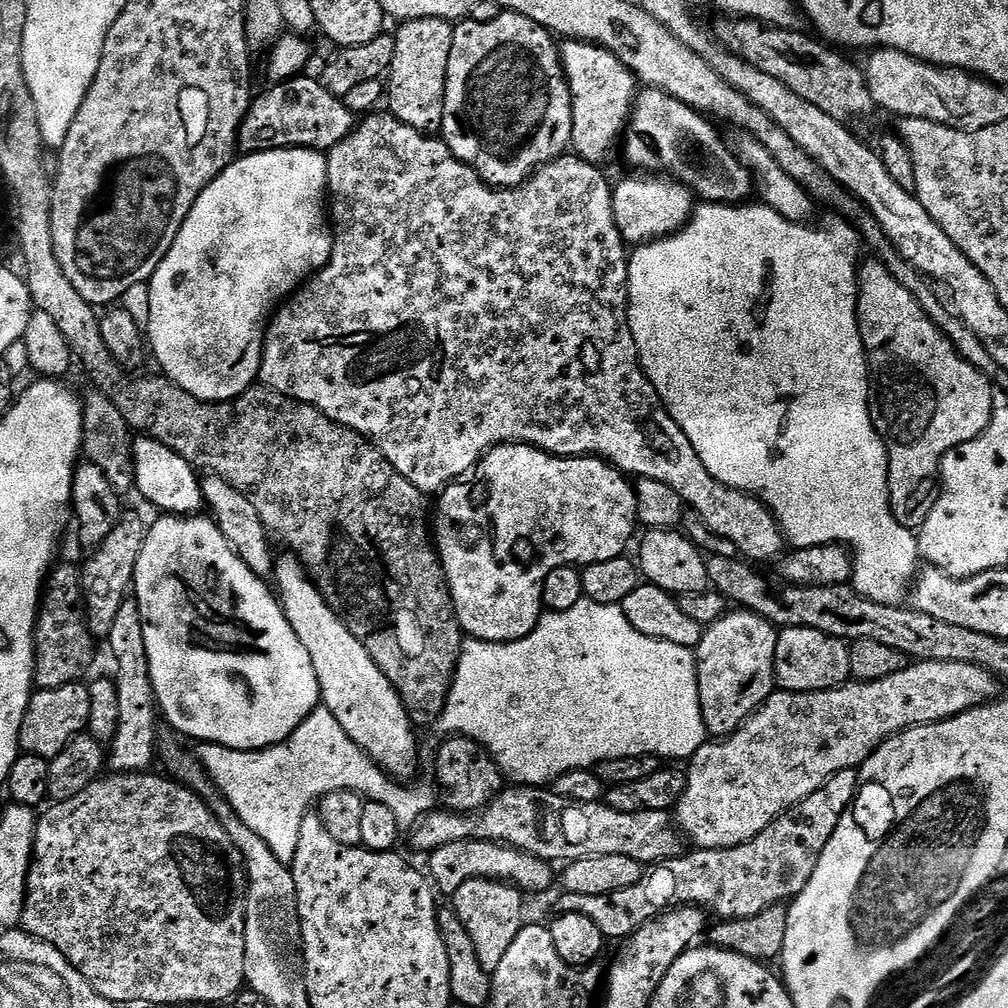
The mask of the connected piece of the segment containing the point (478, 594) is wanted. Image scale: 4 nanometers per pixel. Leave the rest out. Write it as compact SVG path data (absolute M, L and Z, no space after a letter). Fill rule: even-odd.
M497 444L484 453L470 478L463 482L448 485L439 493L437 504L434 504L434 543L440 553L440 564L448 579L448 589L452 595L452 608L456 611L456 620L461 629L471 639L484 640L487 644L509 644L512 640L526 638L539 622L542 615L542 586L550 570L558 570L567 564L587 566L594 562L610 562L629 550L628 543L637 535L636 490L633 481L618 469L613 468L606 460L595 456L551 456L540 448L531 448L529 444Z

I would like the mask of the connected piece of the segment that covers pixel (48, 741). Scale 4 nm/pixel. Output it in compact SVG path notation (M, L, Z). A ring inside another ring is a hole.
M77 682L33 691L28 698L26 714L20 727L20 751L46 761L53 760L55 756L62 754L62 750L66 750L73 738L87 729L89 718L90 690L87 683Z

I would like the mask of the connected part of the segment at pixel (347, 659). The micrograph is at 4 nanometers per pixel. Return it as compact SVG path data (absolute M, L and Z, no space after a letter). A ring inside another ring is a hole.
M284 554L284 557L277 559L274 564L274 584L278 593L280 607L283 608L294 634L298 634L298 642L306 646L306 651L310 653L310 662L314 662L314 674L318 674L318 686L320 687L320 698L323 707L330 709L334 718L338 718L338 726L350 734L350 738L356 745L369 756L379 768L384 769L389 776L401 781L408 782L417 775L416 772L416 736L412 719L408 717L408 712L404 709L404 703L394 690L394 686L378 670L374 658L362 646L354 634L342 622L342 618L329 606L326 598L317 590L315 584L308 579L304 565L296 556Z

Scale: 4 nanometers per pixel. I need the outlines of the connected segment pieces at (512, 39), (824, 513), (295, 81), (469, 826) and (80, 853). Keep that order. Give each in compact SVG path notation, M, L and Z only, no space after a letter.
M501 11L494 22L474 22L465 18L453 27L452 49L450 50L450 62L446 74L446 98L444 99L444 117L440 123L440 132L445 144L453 154L466 166L470 166L486 183L494 188L519 188L525 180L552 160L565 155L569 151L572 142L572 95L568 89L568 79L564 77L564 66L560 63L560 48L554 39L553 33L547 28L538 26L530 18L526 18L517 12Z
M701 203L692 213L691 220L670 236L664 236L661 240L649 240L648 243L639 245L629 255L628 258L628 325L632 331L632 337L636 343L636 353L640 356L640 365L644 367L644 372L648 375L648 381L654 386L654 390L660 395L660 403L667 412L682 426L682 434L690 438L690 446L702 458L706 470L718 482L722 482L731 488L737 488L740 492L747 492L750 496L755 496L757 500L763 502L764 507L776 517L776 523L780 525L781 532L784 533L787 543L792 548L813 548L816 544L842 544L847 546L856 565L852 571L851 585L858 594L870 598L874 602L883 604L903 605L909 595L912 582L916 578L916 573L922 564L920 555L920 541L917 533L911 528L904 528L892 516L892 507L888 497L888 447L884 445L884 440L876 432L876 427L872 424L872 415L868 409L868 393L870 391L870 377L868 375L868 355L864 352L864 343L858 330L858 318L856 317L856 294L858 291L858 264L852 261L848 255L855 250L858 245L858 232L851 223L832 224L828 232L819 232L816 228L808 228L807 223L796 224L793 220L787 220L778 214L773 208L759 206L760 208L744 208L748 206L733 206L730 204L710 204Z
M308 74L293 76L290 80L281 80L271 85L269 92L264 92L253 99L248 107L246 118L240 127L238 148L241 153L269 152L275 148L315 148L318 152L327 153L328 149L338 146L348 137L358 123L357 113L350 111L341 97L330 94L320 85L319 79L308 77Z
M544 786L505 787L487 806L476 812L427 812L410 829L410 836L413 850L423 854L438 850L438 846L450 846L450 842L489 840L549 862L622 854L622 858L634 858L642 865L655 866L674 859L682 852L681 833L674 827L668 812L642 810L626 814L622 810L614 810L606 802L567 800Z
M151 771L117 772L101 775L100 779L94 781L90 786L86 786L86 790L82 790L82 794L74 794L74 798L53 803L51 805L53 808L49 812L41 811L39 813L36 821L36 837L32 847L32 864L28 867L28 889L24 895L24 909L20 915L19 927L28 935L57 948L68 959L70 966L74 966L74 970L78 970L78 974L82 974L82 978L86 978L86 982L90 982L90 986L95 992L102 994L102 998L114 1002L117 1006L124 1006L124 1004L220 1004L223 1000L229 999L228 1001L231 1001L246 984L244 979L244 959L246 958L244 899L248 893L248 876L244 873L244 859L238 850L238 846L234 846L230 834L226 834L222 822L209 810L208 803L202 797L167 775L164 775L165 777L152 775Z

